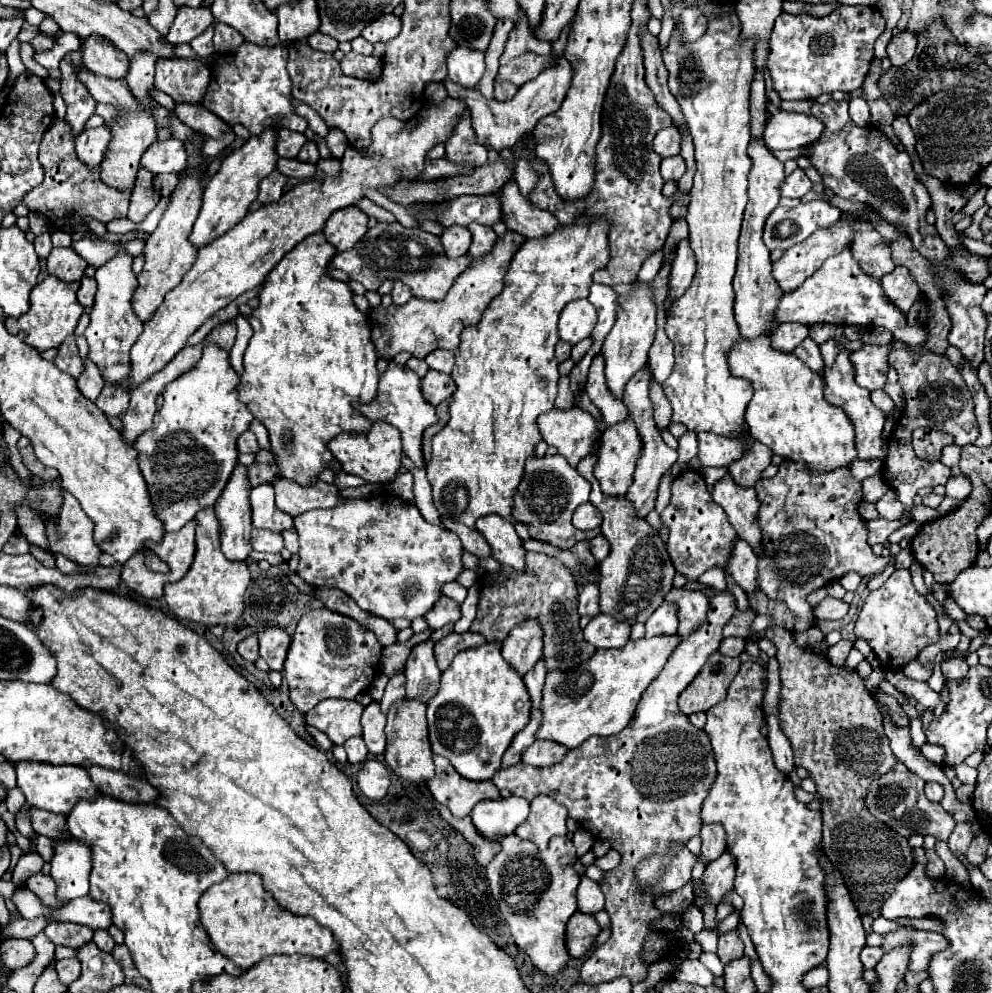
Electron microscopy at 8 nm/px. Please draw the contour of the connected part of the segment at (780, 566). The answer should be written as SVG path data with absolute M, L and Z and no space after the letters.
M782 461L778 473L772 479L760 479L754 485L760 511L758 511L758 527L762 531L762 553L758 555L758 587L774 601L782 601L794 613L796 633L808 631L812 627L814 615L806 597L824 587L830 581L838 581L848 571L856 571L858 575L876 575L886 565L888 559L882 559L872 553L872 547L866 543L866 525L858 515L858 503L862 501L862 483L856 481L850 469L836 469L836 473L828 473L828 477L808 477L802 465L794 461Z

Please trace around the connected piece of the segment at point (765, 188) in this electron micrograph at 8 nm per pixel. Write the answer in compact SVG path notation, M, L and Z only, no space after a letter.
M752 141L748 147L748 155L752 159L750 169L750 185L748 185L748 205L744 213L742 233L738 241L738 269L734 277L734 293L736 293L736 323L744 339L756 339L760 335L770 335L776 327L776 307L782 299L782 289L772 279L772 259L768 247L762 243L762 229L768 215L778 207L780 201L780 187L784 183L784 165L772 157L764 141Z

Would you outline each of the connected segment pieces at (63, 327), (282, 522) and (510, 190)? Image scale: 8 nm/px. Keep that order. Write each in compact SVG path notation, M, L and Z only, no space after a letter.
M46 277L42 283L38 283L32 289L30 295L30 311L24 313L22 317L6 317L6 329L10 333L18 333L24 331L26 337L24 341L34 347L36 351L46 351L52 347L60 347L64 343L66 337L70 337L78 325L78 319L84 311L84 307L78 303L76 299L76 291L78 291L80 283L64 283L58 277Z
M262 483L250 491L252 503L252 525L258 529L270 529L276 533L294 529L294 519L280 511L274 503L274 487Z
M508 181L502 187L502 209L504 209L504 223L510 231L520 233L526 239L540 239L552 235L560 223L558 219L548 213L540 211L536 205L526 201L520 191L516 189L516 181Z

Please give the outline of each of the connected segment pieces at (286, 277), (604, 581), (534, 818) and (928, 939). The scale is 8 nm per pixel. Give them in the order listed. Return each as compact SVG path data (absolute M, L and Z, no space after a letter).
M322 233L310 235L304 241L300 241L292 251L288 251L282 261L270 271L270 275L264 281L264 289L260 293L260 305L254 309L254 313L250 315L250 325L254 329L254 335L248 343L248 349L244 353L244 373L240 377L240 401L252 411L252 415L262 421L262 425L268 429L268 437L270 437L270 447L272 447L272 455L276 459L278 465L278 477L296 481L302 487L310 487L318 481L320 471L330 469L330 463L334 461L332 451L328 449L328 443L340 435L340 433L368 433L372 429L372 421L368 421L364 415L360 415L360 411L356 409L356 403L372 403L376 399L376 391L378 391L378 379L380 373L376 369L376 353L374 353L374 345L370 341L370 321L368 317L354 305L352 301L352 291L348 289L346 283L330 279L326 275L326 265L328 261L336 255L336 249L332 249L332 245L328 245L328 241L324 239Z
M598 451L590 453L576 467L582 477L592 483L590 503L602 511L602 535L610 541L610 555L600 561L600 609L606 615L616 617L618 621L626 621L634 625L636 621L646 621L656 607L662 605L668 591L672 589L672 579L676 575L672 561L668 561L668 551L664 549L664 541L658 531L636 513L634 505L622 497L606 497L600 489L600 483L594 477L594 465L598 459Z
M538 795L530 803L530 815L524 825L516 829L516 835L520 839L536 843L538 849L546 849L548 841L556 835L564 837L568 833L566 829L566 809L564 805L556 803L548 795Z
M898 929L894 933L884 935L882 949L890 951L902 943L914 943L914 949L910 953L910 969L914 971L928 969L932 957L948 947L948 939L944 939L944 935L940 933L920 929Z

